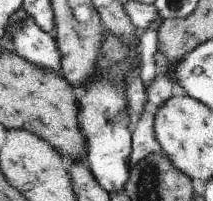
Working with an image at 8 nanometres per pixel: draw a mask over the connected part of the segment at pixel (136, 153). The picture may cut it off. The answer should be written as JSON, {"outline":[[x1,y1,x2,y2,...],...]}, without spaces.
{"outline":[[149,104,145,111,141,113,139,119,134,119,132,133,132,153,130,163,134,166,139,163,143,157,161,149,154,132,154,108]]}

